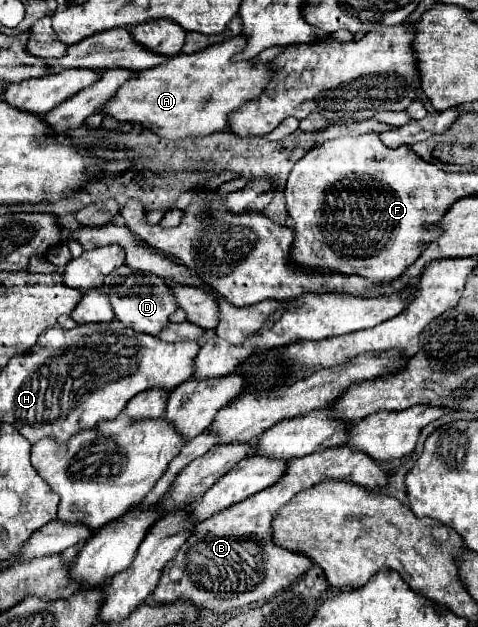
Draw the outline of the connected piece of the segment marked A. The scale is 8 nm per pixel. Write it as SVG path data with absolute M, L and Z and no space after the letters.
M238 35L234 39L226 39L224 43L206 47L206 51L202 49L202 51L196 51L192 55L180 53L174 59L168 59L156 67L136 71L124 85L118 87L116 95L106 103L106 107L100 109L100 113L114 117L118 121L140 123L140 125L152 129L156 135L166 137L166 139L202 137L202 135L210 135L216 131L224 131L228 113L242 107L242 103L258 97L264 91L266 83L270 81L270 69L264 63L252 65L250 61L242 61L242 63L232 61L232 57L238 51L242 51L244 47L246 47L246 39L242 35Z

